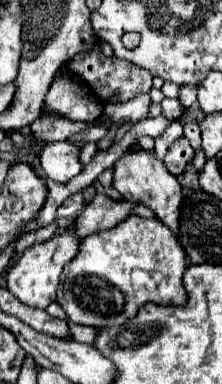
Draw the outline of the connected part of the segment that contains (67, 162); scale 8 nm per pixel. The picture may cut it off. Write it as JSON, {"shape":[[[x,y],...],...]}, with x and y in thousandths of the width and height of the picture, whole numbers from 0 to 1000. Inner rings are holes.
{"shape":[[[302,365],[284,370],[221,370],[194,380],[176,411],[185,438],[239,474],[311,474],[329,458],[347,458],[374,432],[356,427],[356,385]]]}

